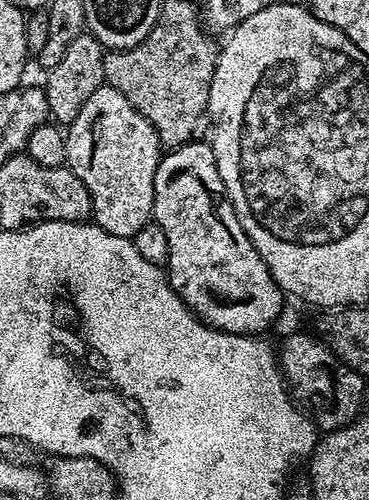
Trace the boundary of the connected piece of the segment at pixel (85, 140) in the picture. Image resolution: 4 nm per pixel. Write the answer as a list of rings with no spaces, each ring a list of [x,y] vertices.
[[[102,85],[83,103],[83,111],[75,115],[75,119],[67,126],[65,134],[65,160],[67,168],[79,179],[83,179],[83,187],[91,195],[93,204],[92,220],[103,231],[111,231],[111,235],[119,235],[132,239],[133,236],[150,224],[153,216],[153,200],[155,199],[155,171],[163,156],[163,146],[155,127],[127,103],[127,99],[110,85]]]

